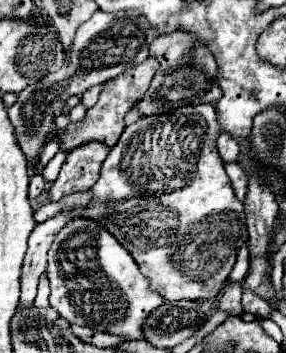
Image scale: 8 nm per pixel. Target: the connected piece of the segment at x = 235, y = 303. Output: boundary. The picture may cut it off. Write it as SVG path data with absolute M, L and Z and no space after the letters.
M228 284L218 300L218 308L224 310L224 312L230 312L232 316L242 316L244 314L244 308L242 308L242 288L240 284Z

